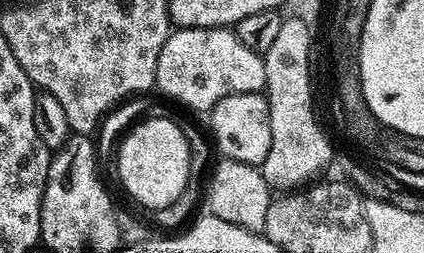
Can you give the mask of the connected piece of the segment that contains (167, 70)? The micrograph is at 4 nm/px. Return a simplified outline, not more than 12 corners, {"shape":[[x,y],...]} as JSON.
{"shape":[[175,29],[154,77],[209,112],[265,91],[263,55],[233,29]]}

